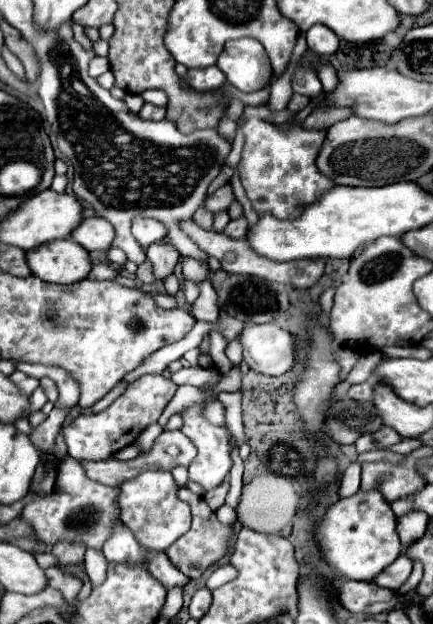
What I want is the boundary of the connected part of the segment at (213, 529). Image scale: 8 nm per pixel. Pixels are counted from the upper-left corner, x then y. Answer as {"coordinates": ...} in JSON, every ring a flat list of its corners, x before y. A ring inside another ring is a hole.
{"coordinates":[[182,487,178,489,178,499,188,503,192,507,192,527,190,531,180,537,176,543,172,543,168,549,166,549,166,555,170,559,170,563,180,569,186,577,190,579,196,579,196,577,202,577,202,573,216,561,220,561,228,549,228,539,232,535,232,529,228,525,222,525,220,521,214,519,210,507,204,503,204,499,200,495,194,495,192,491,188,491,188,487]]}

